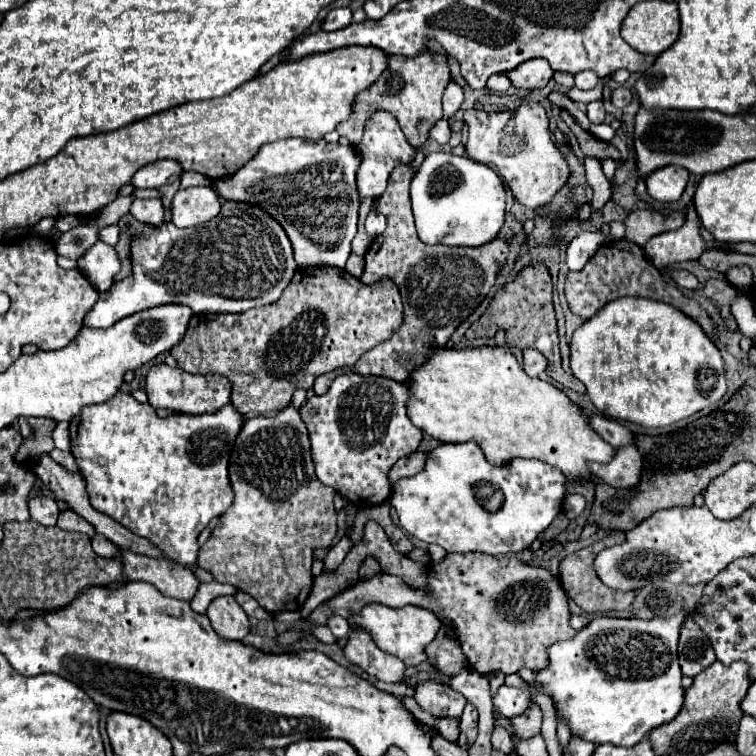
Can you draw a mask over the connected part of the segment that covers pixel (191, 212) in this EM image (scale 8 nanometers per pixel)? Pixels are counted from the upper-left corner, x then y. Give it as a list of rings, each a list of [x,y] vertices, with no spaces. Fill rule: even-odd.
[[[211,187],[179,189],[171,201],[173,223],[177,227],[195,227],[213,219],[221,209],[221,199]]]

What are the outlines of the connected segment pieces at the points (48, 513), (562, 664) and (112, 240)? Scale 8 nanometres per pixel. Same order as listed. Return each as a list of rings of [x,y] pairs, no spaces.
[[[33,497],[29,501],[29,511],[31,511],[31,519],[35,523],[45,525],[45,527],[55,527],[57,525],[59,507],[57,507],[55,499],[51,499],[51,497]]]
[[[687,611],[675,613],[669,619],[621,619],[621,617],[599,617],[581,629],[573,639],[557,641],[549,651],[549,667],[537,673],[537,683],[543,685],[545,693],[557,699],[559,715],[571,725],[571,733],[593,743],[613,743],[631,747],[651,733],[651,729],[673,721],[683,709],[685,689],[681,685],[681,667],[677,657],[677,639],[683,621],[689,617]]]
[[[109,225],[109,227],[99,229],[99,239],[107,245],[115,245],[117,237],[119,237],[119,225]]]

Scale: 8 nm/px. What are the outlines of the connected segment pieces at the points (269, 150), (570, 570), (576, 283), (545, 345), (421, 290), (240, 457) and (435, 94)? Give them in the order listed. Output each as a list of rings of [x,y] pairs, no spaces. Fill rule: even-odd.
[[[281,139],[267,143],[259,149],[259,153],[233,177],[215,181],[217,193],[227,201],[245,201],[259,205],[271,217],[275,217],[287,237],[293,243],[295,261],[299,267],[309,265],[331,265],[345,267],[345,261],[351,253],[351,239],[357,233],[357,215],[359,215],[359,191],[357,191],[357,169],[361,165],[359,151],[349,145],[343,147],[339,143],[327,143],[325,139],[307,141],[307,139]]]
[[[615,531],[611,533],[609,537],[605,537],[603,541],[597,541],[595,545],[591,547],[585,547],[581,551],[575,551],[571,555],[567,555],[561,565],[559,565],[559,579],[563,583],[563,587],[567,589],[567,595],[587,613],[611,613],[611,611],[623,611],[631,605],[631,601],[635,601],[635,591],[617,591],[617,589],[611,589],[607,585],[603,585],[603,581],[599,581],[595,569],[593,569],[593,559],[595,555],[605,549],[605,547],[613,547],[613,545],[619,545],[623,543],[625,539],[625,533],[623,531]]]
[[[619,239],[619,241],[605,243],[589,259],[589,263],[581,271],[569,271],[567,281],[565,281],[565,297],[569,301],[569,307],[581,319],[593,317],[605,303],[617,299],[617,297],[625,297],[625,295],[631,295],[631,297],[647,297],[647,299],[655,299],[655,301],[669,303],[669,305],[677,307],[679,311],[687,313],[691,319],[695,319],[709,337],[715,337],[713,321],[699,307],[699,303],[683,297],[681,291],[673,283],[669,283],[659,273],[659,269],[647,259],[645,251],[639,245],[631,245],[631,241],[627,241],[627,239]]]
[[[529,265],[523,267],[513,283],[507,283],[505,289],[499,289],[495,297],[491,299],[487,311],[475,321],[465,337],[467,339],[477,339],[477,337],[493,337],[499,329],[505,331],[505,339],[509,347],[517,347],[519,351],[523,349],[537,349],[543,353],[547,359],[547,375],[561,383],[567,389],[573,389],[577,393],[585,393],[585,387],[569,373],[563,371],[561,367],[561,355],[559,355],[559,341],[557,341],[557,317],[553,309],[553,283],[551,283],[551,273],[545,265]]]
[[[397,165],[391,173],[387,191],[377,199],[375,211],[387,217],[387,229],[381,237],[373,239],[365,255],[365,271],[361,275],[361,281],[367,285],[377,283],[381,277],[395,281],[403,299],[403,325],[399,325],[399,329],[395,329],[395,333],[387,341],[383,341],[383,345],[369,349],[353,367],[321,375],[313,385],[313,391],[317,395],[327,393],[331,381],[345,371],[359,375],[381,375],[405,383],[409,373],[425,361],[427,351],[433,345],[443,347],[449,341],[451,333],[473,313],[473,309],[495,285],[497,271],[505,263],[509,247],[503,239],[489,241],[479,249],[423,245],[423,241],[419,241],[419,235],[415,233],[411,199],[407,193],[415,173],[417,169],[411,165]]]
[[[289,405],[281,409],[273,417],[251,417],[245,421],[229,459],[229,477],[231,487],[235,491],[233,505],[219,517],[219,523],[211,531],[207,543],[199,549],[197,565],[207,569],[215,581],[231,583],[239,587],[243,593],[249,593],[253,599],[257,597],[259,605],[269,613],[279,611],[297,611],[307,599],[313,583],[311,565],[313,565],[313,549],[329,547],[337,533],[337,511],[333,507],[335,491],[323,485],[315,477],[313,457],[311,457],[311,441],[307,427],[301,419],[301,413]],[[275,561],[283,561],[285,577],[279,577],[279,589],[267,589],[267,579]]]
[[[423,51],[423,53],[419,53],[419,57],[387,55],[387,69],[379,75],[379,79],[375,83],[371,83],[371,87],[357,93],[351,117],[337,125],[337,133],[347,137],[353,145],[357,145],[363,135],[365,119],[373,111],[383,109],[397,117],[401,131],[405,133],[409,145],[419,147],[427,141],[429,127],[441,119],[441,97],[443,97],[445,87],[451,81],[453,81],[453,77],[451,77],[451,69],[447,63],[447,55],[439,55],[439,53],[431,53],[431,51]]]

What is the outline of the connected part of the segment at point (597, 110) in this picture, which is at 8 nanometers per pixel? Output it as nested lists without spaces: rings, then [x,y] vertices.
[[[597,99],[597,101],[587,105],[587,117],[589,117],[591,123],[603,123],[605,109],[603,109],[603,101],[601,99]]]

